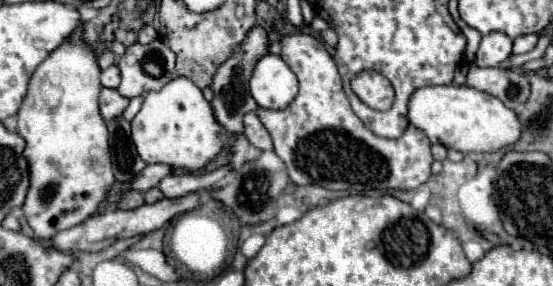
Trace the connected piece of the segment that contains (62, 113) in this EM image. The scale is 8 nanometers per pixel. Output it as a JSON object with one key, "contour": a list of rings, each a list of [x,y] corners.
{"contour":[[[67,40],[57,50],[53,50],[51,56],[35,70],[29,82],[27,96],[23,98],[23,104],[17,112],[19,116],[17,134],[25,140],[23,156],[27,158],[31,174],[31,186],[23,202],[23,214],[29,226],[33,228],[37,240],[47,242],[59,230],[77,226],[87,216],[103,210],[103,202],[107,202],[107,186],[115,182],[111,172],[109,144],[107,144],[107,124],[101,118],[97,104],[101,90],[99,74],[101,70],[97,66],[91,48],[81,40],[77,42]]]}

